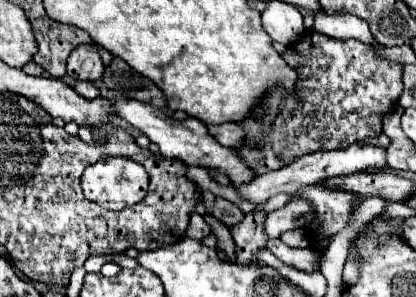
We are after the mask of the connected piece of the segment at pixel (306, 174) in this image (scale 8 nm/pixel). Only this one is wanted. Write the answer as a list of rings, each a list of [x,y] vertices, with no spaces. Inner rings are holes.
[[[352,143],[346,149],[336,149],[336,151],[316,151],[312,155],[304,155],[296,161],[292,161],[288,167],[282,167],[278,171],[268,171],[264,175],[254,177],[248,183],[242,183],[236,189],[236,193],[254,203],[260,205],[264,203],[268,197],[276,195],[276,193],[292,193],[298,189],[298,185],[312,185],[312,183],[324,183],[330,177],[342,177],[342,175],[352,175],[352,173],[360,173],[364,169],[384,169],[386,167],[386,149],[384,147],[376,147],[376,145],[366,145],[366,143]]]

